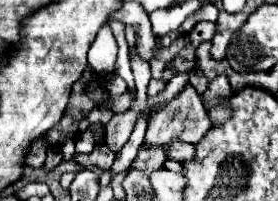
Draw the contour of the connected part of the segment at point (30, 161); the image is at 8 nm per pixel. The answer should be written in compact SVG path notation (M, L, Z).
M35 140L29 154L27 154L27 158L25 158L25 164L31 166L31 168L41 168L45 158L47 158L45 152L47 152L47 144L43 140Z

